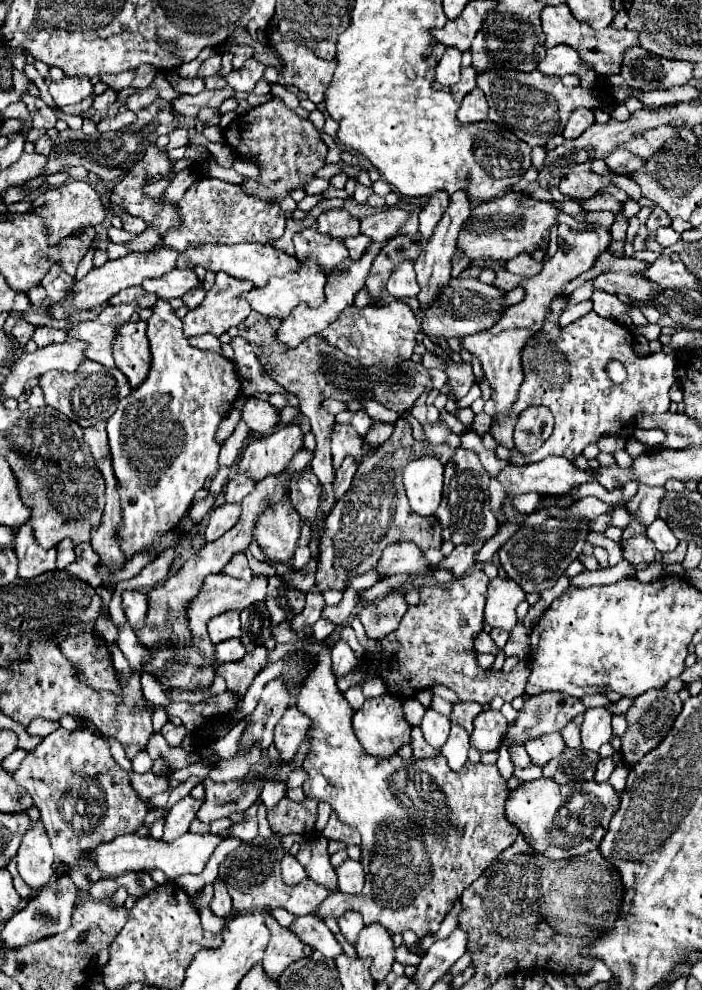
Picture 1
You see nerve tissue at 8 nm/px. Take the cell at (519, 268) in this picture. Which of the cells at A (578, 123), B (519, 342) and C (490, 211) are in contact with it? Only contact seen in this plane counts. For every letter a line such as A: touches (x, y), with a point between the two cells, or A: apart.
A: apart
B: touches (534, 274)
C: touches (518, 254)

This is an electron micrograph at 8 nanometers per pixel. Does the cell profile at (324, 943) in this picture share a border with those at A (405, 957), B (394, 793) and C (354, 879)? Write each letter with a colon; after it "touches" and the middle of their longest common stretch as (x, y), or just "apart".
A: apart
B: touches (317, 916)
C: apart

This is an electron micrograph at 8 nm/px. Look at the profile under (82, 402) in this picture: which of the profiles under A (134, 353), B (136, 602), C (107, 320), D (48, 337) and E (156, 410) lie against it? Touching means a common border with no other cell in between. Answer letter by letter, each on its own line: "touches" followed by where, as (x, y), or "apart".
A: touches (124, 376)
B: apart
C: touches (99, 362)
D: apart
E: touches (117, 405)

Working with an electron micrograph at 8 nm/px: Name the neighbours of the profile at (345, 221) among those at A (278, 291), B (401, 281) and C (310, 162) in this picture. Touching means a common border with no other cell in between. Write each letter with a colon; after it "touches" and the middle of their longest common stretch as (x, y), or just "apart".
A: apart
B: apart
C: apart

